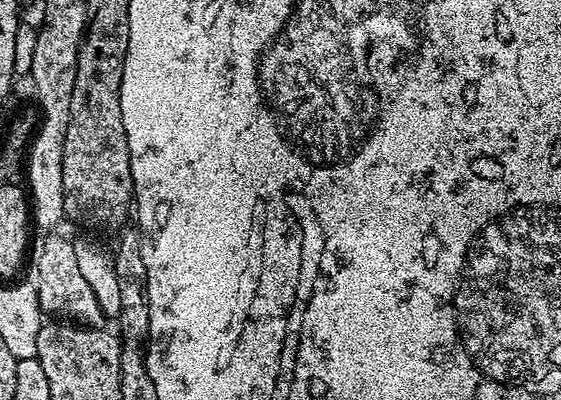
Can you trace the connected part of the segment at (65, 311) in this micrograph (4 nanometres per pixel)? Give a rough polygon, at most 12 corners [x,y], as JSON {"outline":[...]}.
{"outline":[[49,233],[36,262],[45,314],[92,329],[108,322],[74,242]]}

